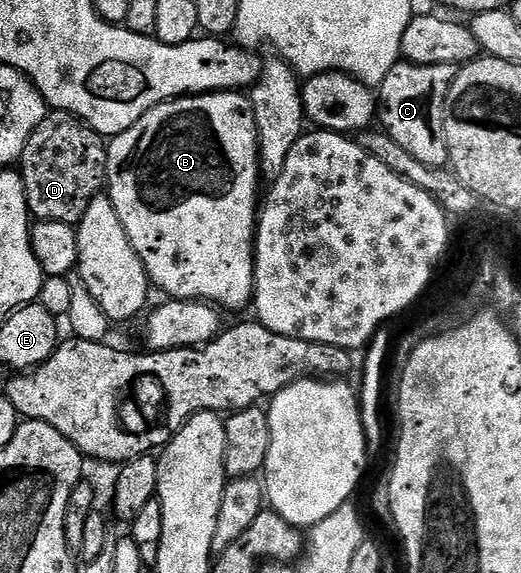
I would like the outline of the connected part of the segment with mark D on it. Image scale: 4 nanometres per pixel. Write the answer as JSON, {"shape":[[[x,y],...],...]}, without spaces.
{"shape":[[[51,112],[48,113],[45,120],[41,120],[41,124],[38,128],[31,133],[31,138],[27,141],[27,147],[23,149],[23,157],[21,159],[21,173],[23,176],[23,183],[25,184],[25,192],[27,193],[27,208],[28,211],[40,222],[69,222],[72,224],[78,224],[88,217],[89,211],[87,210],[91,206],[91,201],[99,194],[99,189],[104,189],[107,181],[107,152],[109,149],[104,135],[98,134],[92,126],[88,126],[82,118],[75,117],[74,114],[66,112]]]}

